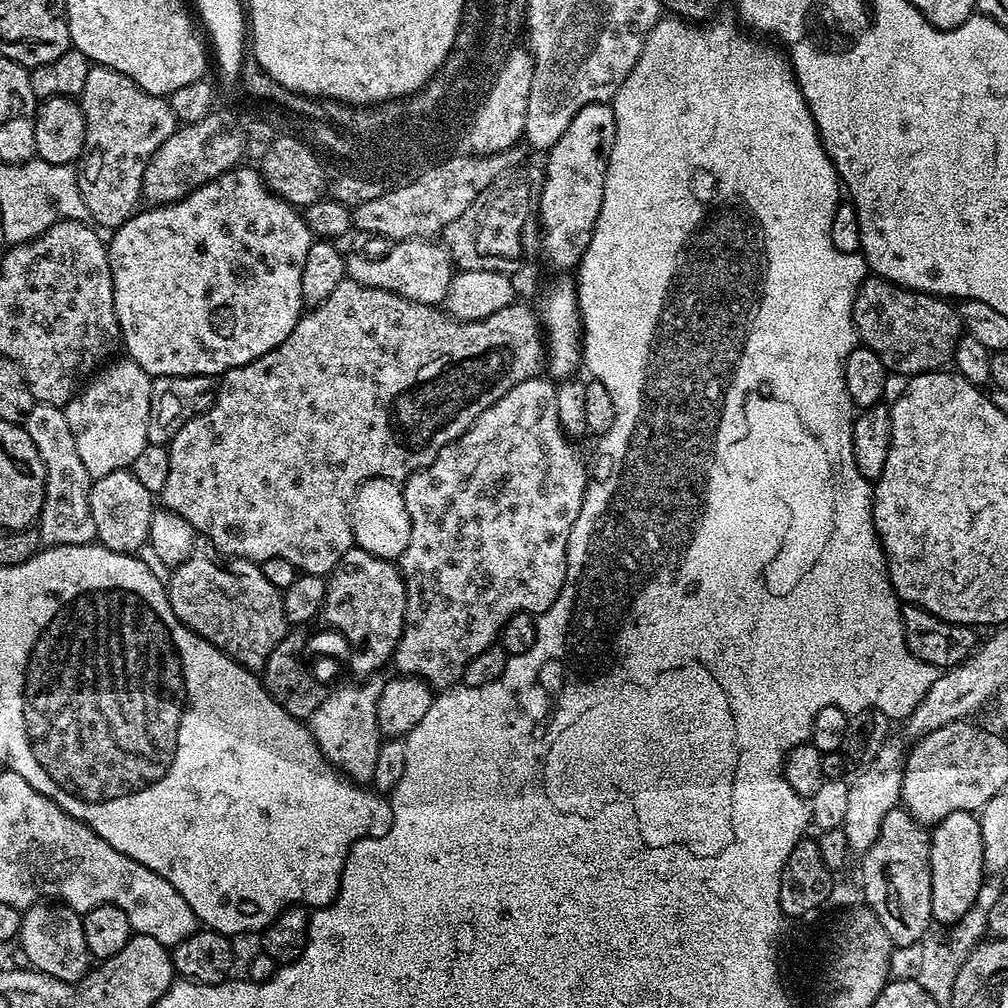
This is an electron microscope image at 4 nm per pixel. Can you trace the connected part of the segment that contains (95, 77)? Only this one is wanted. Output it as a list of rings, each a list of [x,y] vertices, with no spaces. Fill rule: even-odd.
[[[89,67],[86,86],[82,86],[78,99],[86,122],[86,138],[76,181],[82,202],[86,202],[86,210],[92,215],[91,223],[115,230],[141,207],[142,184],[150,158],[176,132],[178,121],[165,97],[142,90],[142,86],[113,68]]]

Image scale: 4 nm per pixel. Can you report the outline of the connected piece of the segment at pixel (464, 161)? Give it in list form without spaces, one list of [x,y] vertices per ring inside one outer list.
[[[511,150],[489,156],[449,155],[440,165],[404,182],[408,184],[401,188],[389,187],[378,198],[370,198],[370,202],[362,202],[351,209],[355,231],[368,231],[372,236],[384,236],[391,242],[439,237],[454,218],[462,218],[466,206],[470,206],[486,186],[521,163],[518,153]]]

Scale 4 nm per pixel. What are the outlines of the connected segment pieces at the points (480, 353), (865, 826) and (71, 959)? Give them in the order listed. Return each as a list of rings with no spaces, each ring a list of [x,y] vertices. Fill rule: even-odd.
[[[345,279],[338,282],[334,294],[326,302],[315,305],[301,315],[291,334],[280,345],[258,359],[219,377],[216,401],[201,416],[190,418],[182,430],[167,445],[170,454],[170,474],[166,486],[158,494],[167,511],[178,514],[194,526],[194,530],[209,540],[220,552],[228,556],[241,556],[248,562],[263,562],[266,558],[286,558],[301,573],[309,572],[315,576],[327,577],[335,572],[340,559],[354,547],[349,509],[360,485],[376,476],[399,481],[412,476],[419,468],[430,466],[434,458],[450,442],[454,442],[482,415],[498,398],[502,398],[518,382],[526,382],[541,371],[546,360],[546,345],[540,317],[526,305],[513,302],[497,313],[478,321],[456,320],[445,314],[439,307],[419,304],[402,298],[390,290],[362,286],[356,280]]]
[[[889,738],[878,750],[874,760],[859,769],[851,777],[848,789],[850,790],[846,818],[844,819],[844,834],[846,842],[851,846],[853,853],[863,854],[878,838],[878,830],[882,830],[882,818],[890,814],[901,803],[900,790],[904,777],[904,761],[906,759],[906,744],[895,738]]]
[[[46,902],[32,905],[23,911],[20,920],[20,944],[29,964],[35,971],[46,973],[47,976],[58,978],[60,981],[76,983],[81,977],[88,974],[92,959],[89,948],[86,946],[85,934],[82,931],[83,917],[69,908],[67,905],[53,904],[48,906]]]

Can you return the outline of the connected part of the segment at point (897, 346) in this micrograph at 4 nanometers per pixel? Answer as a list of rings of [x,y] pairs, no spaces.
[[[872,274],[856,291],[852,321],[859,343],[874,350],[889,373],[911,378],[922,372],[943,369],[952,359],[962,335],[962,325],[959,311],[948,303],[947,299],[931,292],[916,292]]]

